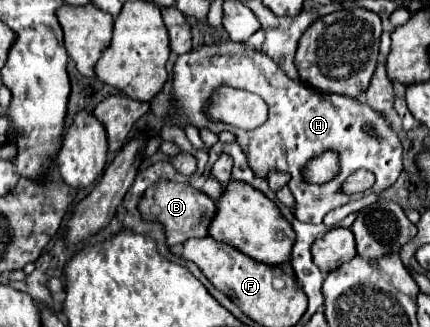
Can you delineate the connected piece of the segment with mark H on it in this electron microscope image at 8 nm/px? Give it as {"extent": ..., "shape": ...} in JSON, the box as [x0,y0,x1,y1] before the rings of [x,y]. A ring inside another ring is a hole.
{"extent":[169,39,403,225],"shape":[[[227,39],[217,41],[215,45],[205,45],[199,49],[191,49],[189,53],[183,53],[173,65],[173,95],[177,111],[169,117],[171,123],[191,123],[197,129],[209,129],[213,133],[231,131],[237,137],[237,143],[241,145],[243,153],[247,155],[249,167],[261,179],[267,179],[271,171],[291,173],[289,189],[296,203],[293,213],[303,223],[319,225],[331,209],[361,199],[369,193],[381,193],[383,189],[395,183],[403,169],[403,147],[395,131],[385,123],[381,113],[373,111],[365,103],[359,103],[357,99],[319,93],[303,83],[291,81],[267,55],[245,47],[243,43]],[[223,85],[259,95],[269,107],[269,119],[253,131],[243,131],[235,129],[233,125],[209,121],[205,115],[207,101]],[[365,127],[371,127],[371,133],[367,133]],[[325,151],[335,151],[341,157],[341,171],[323,185],[307,183],[303,179],[305,163],[309,163],[313,157]],[[357,169],[371,171],[375,175],[375,185],[363,193],[343,195],[339,191],[341,183]]]}

